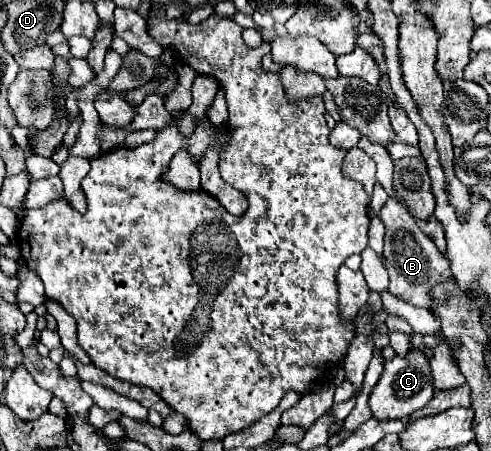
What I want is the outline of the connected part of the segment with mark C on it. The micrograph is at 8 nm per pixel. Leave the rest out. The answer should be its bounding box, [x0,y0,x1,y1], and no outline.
[369,350,433,420]

